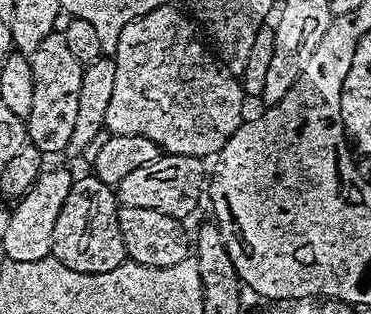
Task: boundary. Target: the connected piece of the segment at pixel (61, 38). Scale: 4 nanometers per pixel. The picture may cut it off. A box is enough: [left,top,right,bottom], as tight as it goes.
[25,32,83,156]

